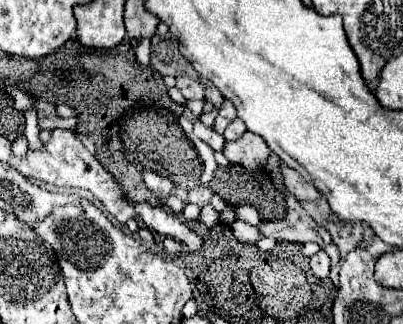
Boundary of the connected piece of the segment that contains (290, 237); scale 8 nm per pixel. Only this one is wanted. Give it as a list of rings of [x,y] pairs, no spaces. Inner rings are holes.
[[[286,190],[281,191],[285,194],[285,202],[288,208],[287,218],[279,222],[265,222],[257,226],[257,230],[263,236],[269,236],[273,240],[285,240],[285,242],[317,242],[321,248],[331,242],[329,232],[313,222],[313,218],[303,210],[303,206],[295,200]]]

